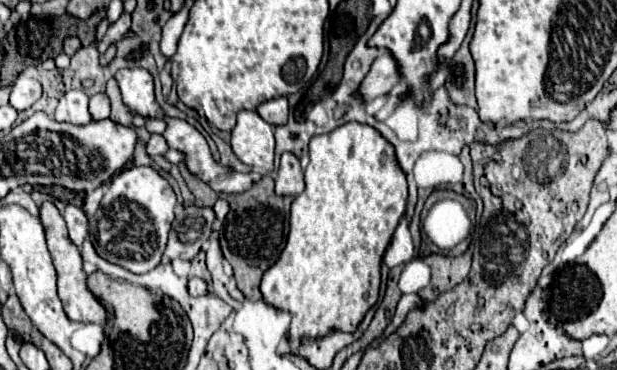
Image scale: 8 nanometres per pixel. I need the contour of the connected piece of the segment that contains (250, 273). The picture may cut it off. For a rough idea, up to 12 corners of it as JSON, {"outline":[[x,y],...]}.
{"outline":[[273,177],[229,201],[221,251],[239,291],[259,301],[279,259],[293,197]]}

